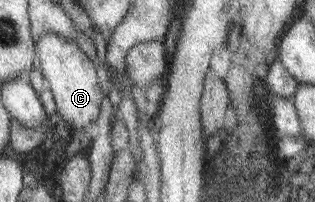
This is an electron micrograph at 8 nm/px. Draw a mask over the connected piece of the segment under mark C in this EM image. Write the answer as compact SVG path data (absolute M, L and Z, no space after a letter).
M44 33L35 42L37 68L50 85L57 114L68 122L73 130L94 130L97 118L101 113L103 91L99 84L95 64L85 56L77 42L61 38L54 33Z

